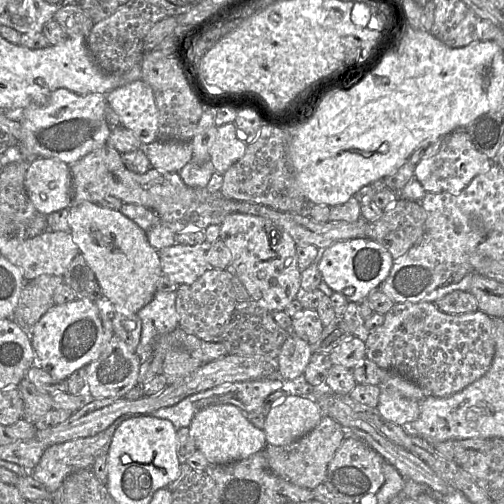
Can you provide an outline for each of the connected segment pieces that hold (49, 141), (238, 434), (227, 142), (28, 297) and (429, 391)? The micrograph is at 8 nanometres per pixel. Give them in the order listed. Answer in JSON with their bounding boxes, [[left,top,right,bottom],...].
[[21,88,110,165],[189,404,267,465],[208,123,246,175],[11,275,62,335],[361,302,495,398]]

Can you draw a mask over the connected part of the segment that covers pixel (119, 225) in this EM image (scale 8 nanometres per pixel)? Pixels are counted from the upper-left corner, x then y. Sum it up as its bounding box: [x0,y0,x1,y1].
[68,202,163,314]

